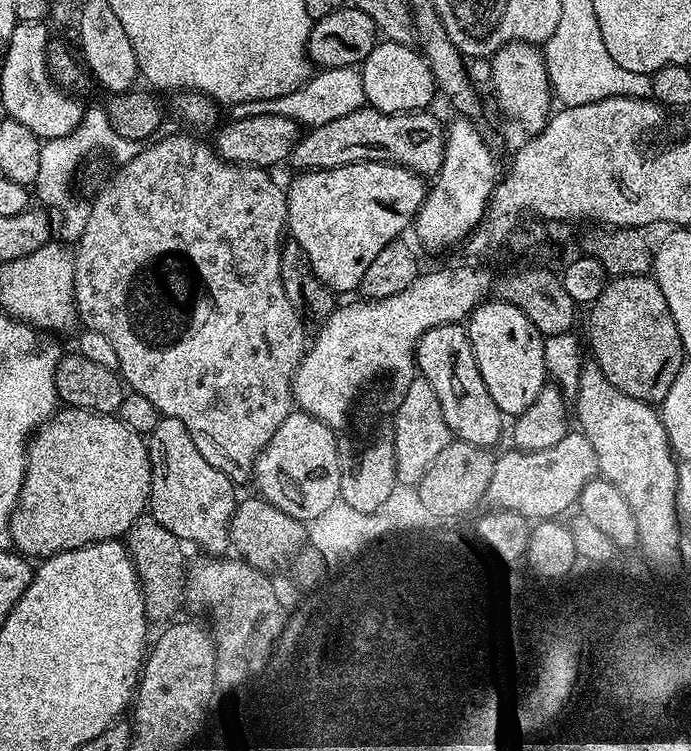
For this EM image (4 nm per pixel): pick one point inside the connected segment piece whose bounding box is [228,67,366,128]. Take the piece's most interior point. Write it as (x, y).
(333, 92)

